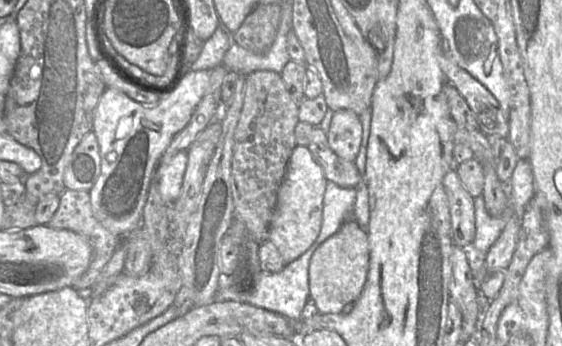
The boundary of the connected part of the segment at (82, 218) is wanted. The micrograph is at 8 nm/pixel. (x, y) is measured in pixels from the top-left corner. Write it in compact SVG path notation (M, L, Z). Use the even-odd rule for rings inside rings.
M65 189L60 194L60 203L57 211L48 223L54 229L71 230L84 237L92 246L93 256L87 270L74 283L79 290L92 287L100 272L103 270L115 249L121 244L121 237L118 237L106 229L94 216L89 191Z

